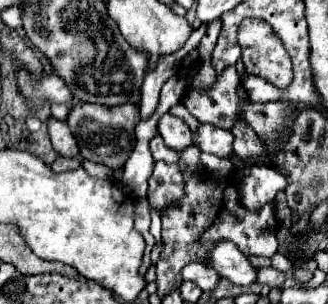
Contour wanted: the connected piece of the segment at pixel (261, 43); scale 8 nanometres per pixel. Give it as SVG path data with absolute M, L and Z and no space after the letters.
M254 18L244 20L238 28L238 44L242 46L242 60L244 60L244 66L246 66L248 74L262 76L268 82L272 82L274 86L288 86L290 84L292 62L290 62L290 56L286 54L286 48L282 44L282 40L274 34L270 24L262 22L262 20L254 20Z

